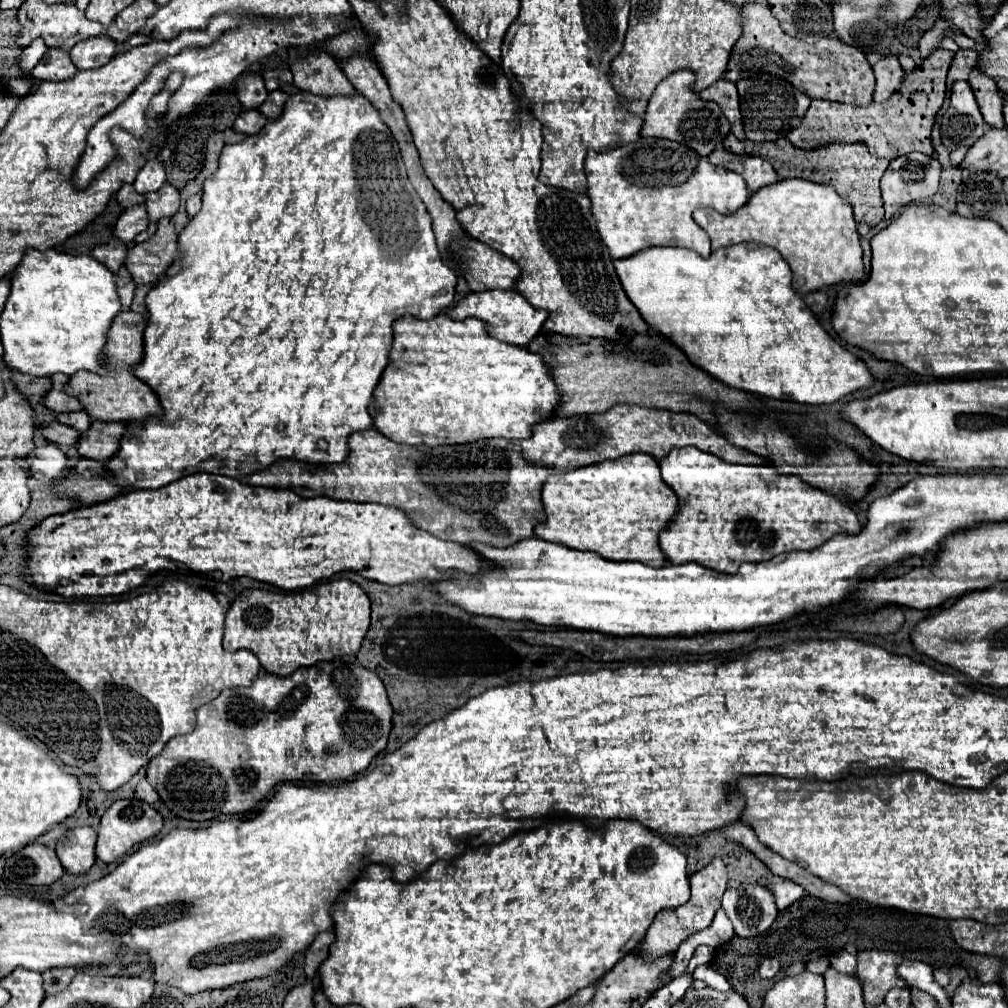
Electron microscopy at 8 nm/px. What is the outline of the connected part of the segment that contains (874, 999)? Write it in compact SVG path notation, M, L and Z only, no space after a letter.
M868 949L860 951L856 957L858 957L856 975L864 989L866 1007L880 1005L890 989L906 987L906 981L896 971L898 965L902 963L902 957L898 953Z

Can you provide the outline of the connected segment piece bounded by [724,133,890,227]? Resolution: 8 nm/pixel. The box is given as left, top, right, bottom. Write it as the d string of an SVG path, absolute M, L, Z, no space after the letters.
M730 133L724 137L724 149L738 153L738 155L758 155L762 159L768 159L780 179L800 177L800 179L808 179L812 183L826 181L826 183L834 185L836 193L852 205L856 223L866 223L870 227L876 227L884 219L884 207L882 207L882 197L880 197L880 179L882 179L884 171L888 169L890 161L870 155L866 145L862 145L862 143L852 143L852 145L832 143L832 145L820 147L820 149L804 151L804 149L796 149L786 139L752 143L752 141L740 141Z

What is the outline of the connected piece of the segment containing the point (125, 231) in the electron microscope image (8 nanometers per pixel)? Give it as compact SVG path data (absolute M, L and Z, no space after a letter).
M138 205L138 207L130 207L126 209L116 227L114 227L114 237L126 245L130 245L134 241L134 237L144 231L148 225L148 217L146 217L146 207L144 205Z

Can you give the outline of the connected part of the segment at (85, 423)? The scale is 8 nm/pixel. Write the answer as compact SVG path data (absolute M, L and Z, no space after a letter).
M74 411L74 413L60 413L56 415L56 421L62 425L68 425L72 429L78 429L80 433L90 427L90 417L84 411Z

